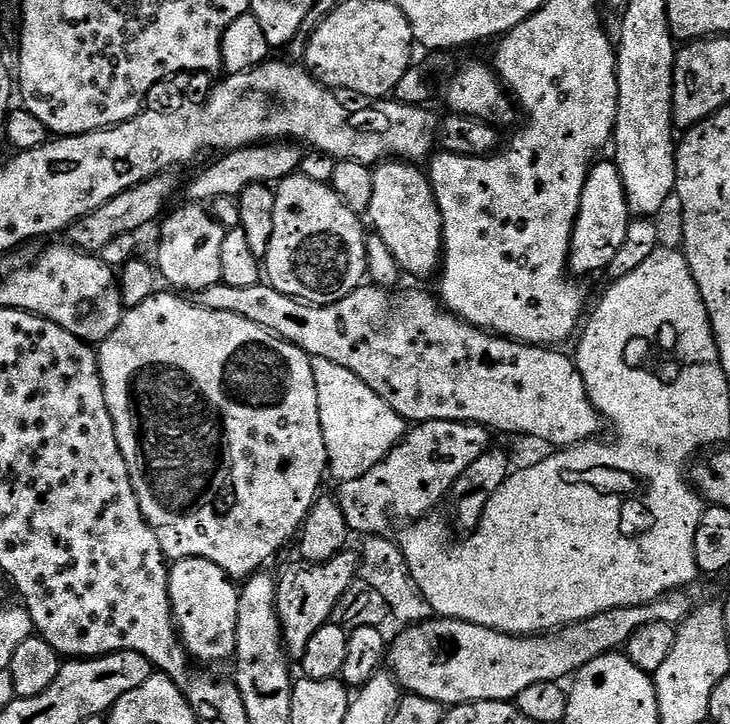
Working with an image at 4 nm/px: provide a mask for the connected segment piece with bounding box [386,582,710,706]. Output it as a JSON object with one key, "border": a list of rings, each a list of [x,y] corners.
{"border":[[[703,582],[687,584],[649,604],[606,610],[579,620],[577,624],[567,624],[565,628],[535,636],[513,636],[511,632],[499,632],[461,620],[431,618],[407,625],[404,633],[391,641],[386,664],[405,693],[430,698],[445,706],[483,700],[512,702],[522,690],[537,682],[567,681],[575,677],[586,662],[621,651],[630,634],[634,634],[638,626],[646,626],[646,622],[670,622],[679,626],[695,608],[707,604],[709,599],[710,593]]]}

